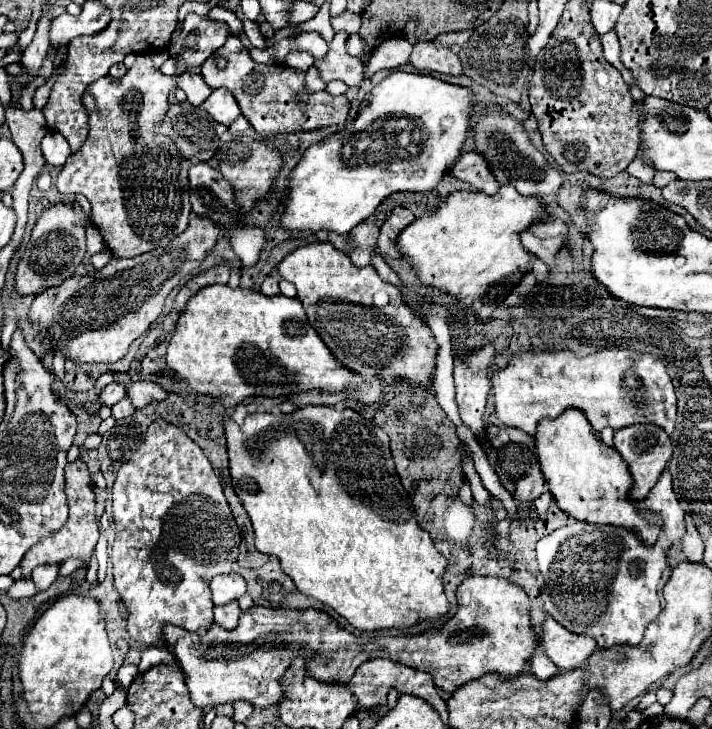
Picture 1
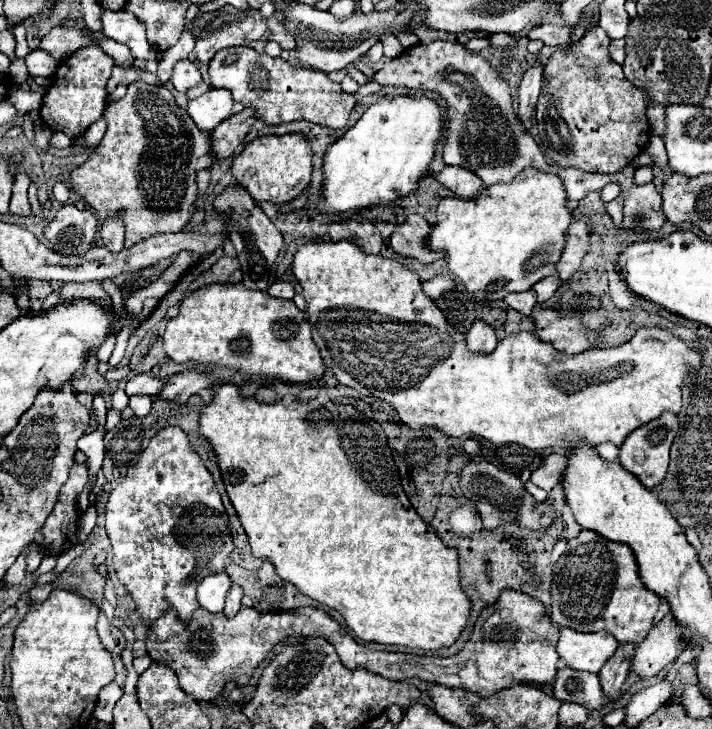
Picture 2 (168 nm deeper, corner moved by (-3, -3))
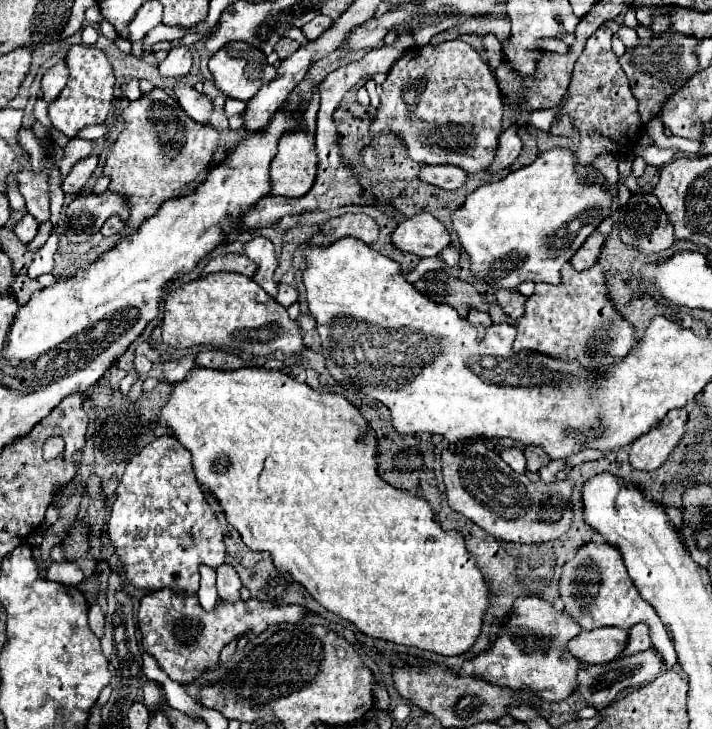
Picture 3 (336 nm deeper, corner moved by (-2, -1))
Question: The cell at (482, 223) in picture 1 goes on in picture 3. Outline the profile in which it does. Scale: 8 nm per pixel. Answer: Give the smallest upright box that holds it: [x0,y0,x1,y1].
[452,148,612,290]

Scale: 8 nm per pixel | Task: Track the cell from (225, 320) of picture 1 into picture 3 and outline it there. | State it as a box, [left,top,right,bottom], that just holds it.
[162,272,304,356]

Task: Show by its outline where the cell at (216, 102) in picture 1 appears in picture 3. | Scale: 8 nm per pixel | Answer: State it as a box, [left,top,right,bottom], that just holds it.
[174,84,214,124]

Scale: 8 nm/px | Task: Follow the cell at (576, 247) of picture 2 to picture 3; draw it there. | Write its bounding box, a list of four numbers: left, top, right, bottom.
[570,218,612,270]

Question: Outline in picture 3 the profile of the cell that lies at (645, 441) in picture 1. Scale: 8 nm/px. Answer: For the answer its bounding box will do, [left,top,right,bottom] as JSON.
[630,408,686,472]

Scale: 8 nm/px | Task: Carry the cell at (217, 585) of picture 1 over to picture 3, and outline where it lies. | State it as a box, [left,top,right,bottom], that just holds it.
[198,566,218,610]

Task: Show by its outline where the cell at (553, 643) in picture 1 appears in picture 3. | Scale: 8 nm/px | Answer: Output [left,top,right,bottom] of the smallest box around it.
[568,628,626,664]

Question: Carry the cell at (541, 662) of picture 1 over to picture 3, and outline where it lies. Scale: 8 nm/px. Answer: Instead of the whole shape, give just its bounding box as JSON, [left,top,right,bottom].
[576,648,662,712]

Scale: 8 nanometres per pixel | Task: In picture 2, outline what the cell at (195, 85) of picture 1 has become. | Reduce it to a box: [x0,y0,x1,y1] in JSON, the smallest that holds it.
[169,58,201,92]

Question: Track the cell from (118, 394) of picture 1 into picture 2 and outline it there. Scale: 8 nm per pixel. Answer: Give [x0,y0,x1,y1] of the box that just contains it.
[125,374,165,396]

